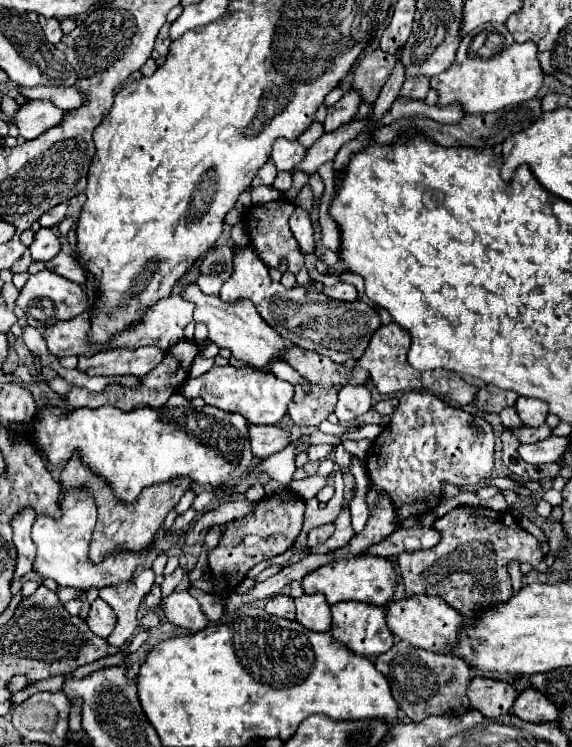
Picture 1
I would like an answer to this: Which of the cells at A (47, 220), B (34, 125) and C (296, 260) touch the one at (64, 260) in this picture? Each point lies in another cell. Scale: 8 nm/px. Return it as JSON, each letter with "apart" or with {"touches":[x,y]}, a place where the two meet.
{"A":"apart","B":"apart","C":"apart"}

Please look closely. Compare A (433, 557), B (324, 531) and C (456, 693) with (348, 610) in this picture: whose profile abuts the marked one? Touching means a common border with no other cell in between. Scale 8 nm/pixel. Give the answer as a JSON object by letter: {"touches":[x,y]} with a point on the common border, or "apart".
{"A":"apart","B":"apart","C":{"touches":[385,651]}}

